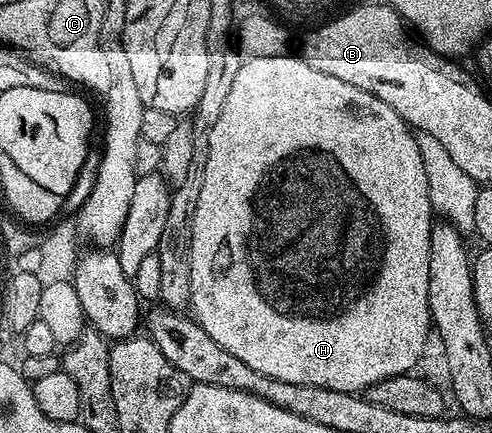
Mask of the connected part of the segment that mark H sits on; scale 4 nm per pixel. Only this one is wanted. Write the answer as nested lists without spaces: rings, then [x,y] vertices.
[[[287,54],[287,55],[284,55],[284,56],[273,56],[273,57],[272,57],[272,58],[260,58],[260,57],[259,57],[259,56],[251,56],[251,57],[249,57],[249,58],[246,58],[246,59],[243,59],[243,62],[242,62],[242,65],[241,65],[241,66],[240,66],[240,74],[236,74],[236,79],[235,79],[235,82],[234,82],[234,85],[233,85],[233,86],[232,86],[232,91],[230,91],[230,93],[229,93],[229,94],[228,94],[228,99],[226,99],[226,101],[224,101],[224,110],[220,110],[220,118],[216,118],[216,126],[212,126],[212,134],[211,134],[211,135],[210,135],[210,137],[209,137],[209,138],[208,138],[208,166],[204,166],[204,183],[202,183],[202,184],[201,184],[201,185],[200,185],[200,199],[198,199],[198,201],[196,201],[196,218],[192,218],[192,246],[191,246],[191,247],[190,247],[190,265],[191,265],[191,266],[192,266],[192,294],[191,294],[191,295],[190,295],[190,303],[189,303],[189,307],[190,307],[190,308],[191,308],[191,309],[193,309],[193,308],[194,308],[194,312],[193,312],[193,311],[192,311],[192,316],[193,316],[193,319],[195,319],[195,320],[197,320],[197,322],[198,322],[198,325],[199,325],[199,326],[201,326],[201,327],[202,327],[202,328],[203,328],[203,330],[205,330],[205,332],[206,332],[206,333],[207,333],[207,334],[208,334],[208,338],[212,338],[212,342],[216,342],[216,346],[224,346],[224,350],[228,350],[228,354],[232,354],[232,355],[234,355],[234,356],[235,356],[235,358],[241,358],[241,360],[242,360],[242,361],[243,361],[243,362],[245,362],[245,363],[246,363],[246,364],[247,364],[247,366],[252,366],[252,370],[260,370],[260,374],[264,374],[264,375],[265,375],[265,376],[267,376],[267,377],[268,377],[268,378],[280,378],[280,382],[292,382],[292,383],[293,383],[293,384],[311,384],[311,385],[312,385],[312,386],[324,386],[324,387],[325,387],[325,388],[327,388],[327,389],[328,389],[328,390],[340,390],[340,391],[341,391],[341,392],[353,392],[353,393],[355,393],[355,394],[362,394],[362,393],[365,393],[365,391],[366,391],[366,389],[368,389],[368,388],[371,388],[371,387],[372,387],[372,386],[373,386],[373,385],[374,385],[374,384],[375,384],[375,383],[376,383],[376,382],[380,382],[380,381],[381,381],[381,380],[387,380],[387,379],[388,379],[388,378],[392,378],[392,377],[393,377],[393,376],[404,376],[404,375],[407,375],[407,374],[410,374],[410,373],[413,373],[413,372],[414,372],[414,371],[415,371],[415,369],[417,369],[417,368],[414,368],[414,367],[416,367],[416,366],[417,366],[417,364],[418,364],[418,359],[420,359],[420,358],[421,358],[421,356],[422,356],[422,351],[424,351],[424,350],[425,350],[425,348],[426,348],[426,339],[428,339],[428,338],[429,338],[429,336],[432,336],[432,325],[431,325],[431,322],[430,322],[430,308],[429,308],[429,307],[428,307],[428,262],[429,262],[429,261],[430,261],[430,230],[431,230],[431,227],[432,227],[432,219],[431,219],[431,220],[430,220],[430,216],[431,216],[431,217],[432,217],[432,209],[431,209],[431,206],[430,206],[430,200],[429,200],[429,192],[428,192],[428,177],[427,177],[427,175],[426,175],[426,174],[425,174],[425,172],[424,172],[424,163],[423,163],[423,159],[422,159],[422,158],[421,158],[421,156],[420,156],[420,150],[418,150],[418,149],[417,149],[417,138],[416,138],[416,135],[415,135],[415,133],[414,133],[414,132],[413,132],[413,131],[412,131],[412,129],[411,129],[411,127],[410,127],[410,125],[409,125],[409,124],[406,124],[406,123],[404,123],[404,122],[403,122],[403,120],[402,120],[402,119],[401,119],[401,118],[400,118],[400,114],[396,114],[396,110],[392,110],[392,106],[388,106],[388,102],[380,102],[380,98],[376,98],[376,97],[375,97],[375,96],[373,96],[373,95],[372,95],[372,94],[368,94],[368,93],[367,93],[367,92],[365,92],[365,91],[364,91],[364,90],[360,90],[360,86],[348,86],[348,82],[340,82],[340,78],[332,78],[332,74],[323,74],[323,72],[321,72],[321,71],[320,71],[320,70],[312,70],[312,66],[308,66],[308,62],[307,62],[307,61],[306,61],[306,60],[304,60],[304,59],[302,59],[302,57],[301,57],[301,55],[298,55],[298,54]]]

